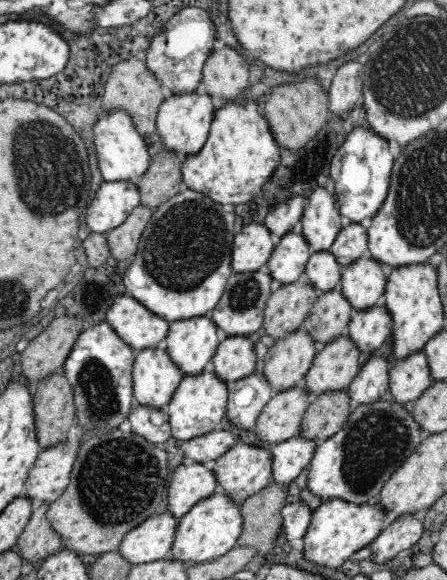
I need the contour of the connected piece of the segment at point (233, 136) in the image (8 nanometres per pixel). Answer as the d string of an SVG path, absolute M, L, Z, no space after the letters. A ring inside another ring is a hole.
M240 100L226 101L221 108L215 109L208 139L204 144L204 148L198 154L182 159L181 174L186 187L203 193L212 201L222 205L239 205L250 201L272 177L274 170L280 168L282 162L278 143L270 131L267 119L262 114L262 105L250 100L245 104Z

